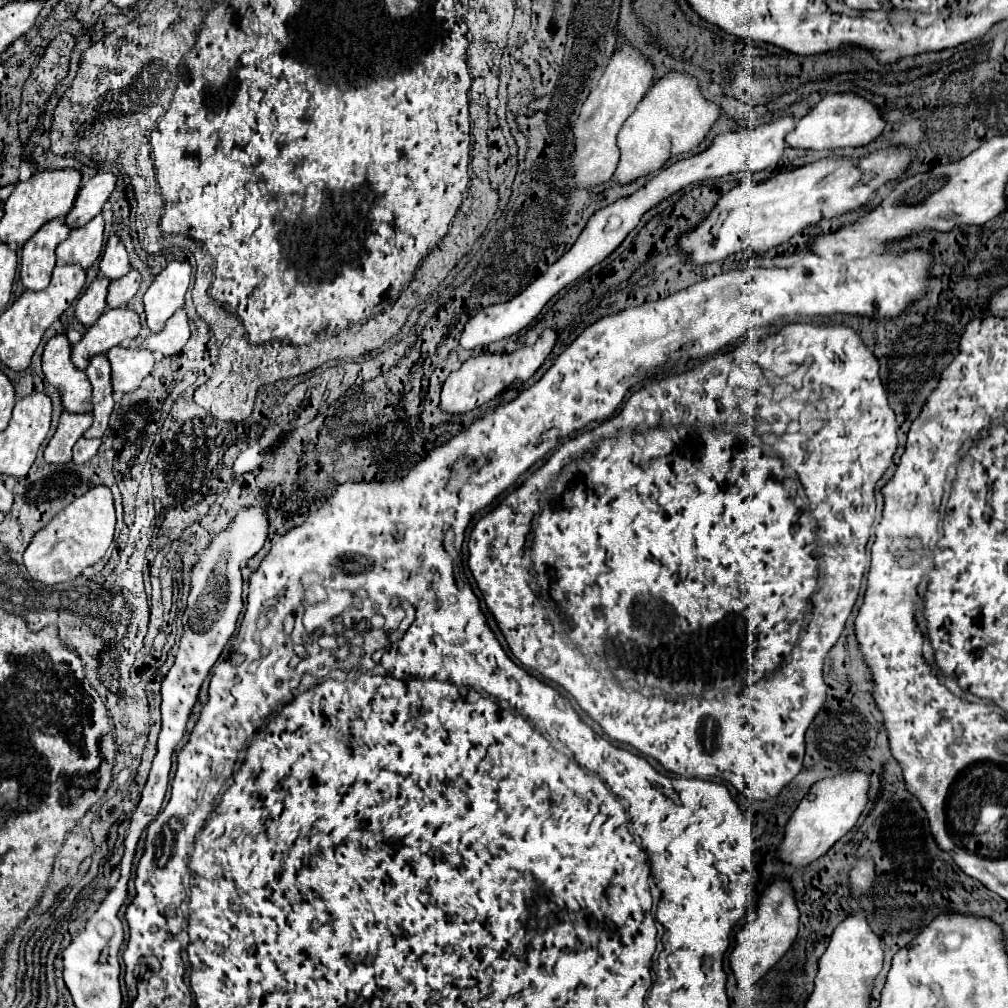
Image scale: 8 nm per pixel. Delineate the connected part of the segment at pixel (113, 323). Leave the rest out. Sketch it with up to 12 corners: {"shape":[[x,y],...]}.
{"shape":[[108,309],[72,347],[72,363],[86,369],[98,353],[140,333],[138,313]]}

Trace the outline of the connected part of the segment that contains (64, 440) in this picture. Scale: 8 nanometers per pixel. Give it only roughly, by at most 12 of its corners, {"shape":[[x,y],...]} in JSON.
{"shape":[[62,411],[44,449],[46,463],[68,463],[92,413]]}

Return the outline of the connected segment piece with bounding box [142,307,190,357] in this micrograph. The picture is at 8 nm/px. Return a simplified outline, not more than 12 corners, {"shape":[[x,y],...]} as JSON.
{"shape":[[180,307],[158,335],[142,347],[168,357],[190,339],[190,323]]}

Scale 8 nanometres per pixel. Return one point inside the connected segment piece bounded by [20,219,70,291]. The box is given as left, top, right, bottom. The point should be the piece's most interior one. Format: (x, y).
(38, 257)

